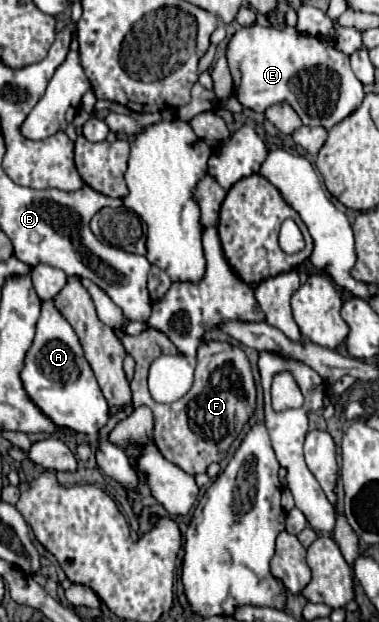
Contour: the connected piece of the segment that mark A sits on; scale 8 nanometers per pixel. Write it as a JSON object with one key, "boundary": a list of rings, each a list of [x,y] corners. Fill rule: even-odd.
{"boundary":[[[54,301],[42,303],[42,313],[36,325],[36,337],[24,357],[20,371],[22,387],[32,403],[40,407],[56,425],[68,427],[78,435],[98,437],[100,429],[108,423],[108,405],[98,387],[92,367],[88,365],[80,339],[64,315],[56,309]],[[62,385],[62,387],[56,387]]]}

